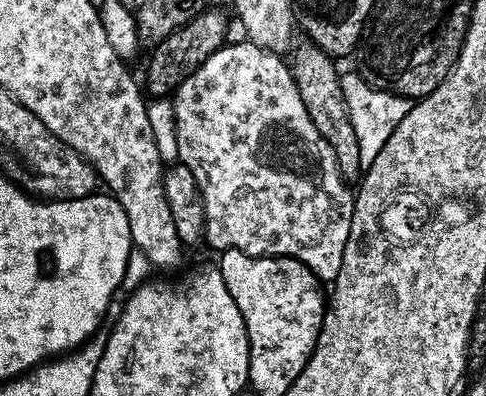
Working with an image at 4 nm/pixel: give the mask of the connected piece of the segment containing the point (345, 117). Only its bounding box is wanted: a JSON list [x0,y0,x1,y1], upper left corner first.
[291,39,363,182]

